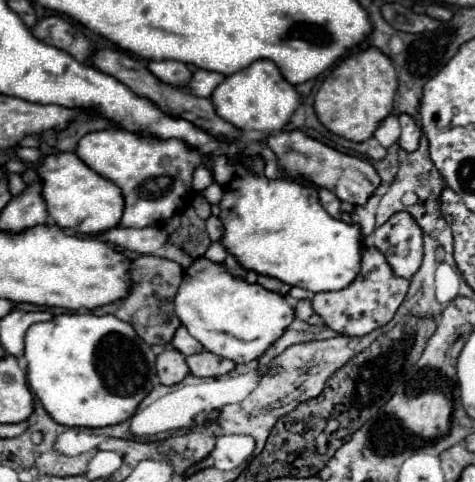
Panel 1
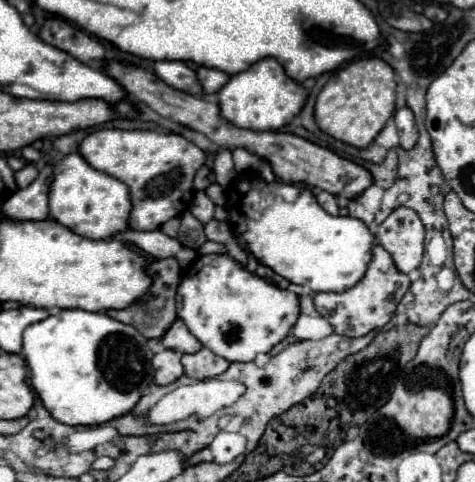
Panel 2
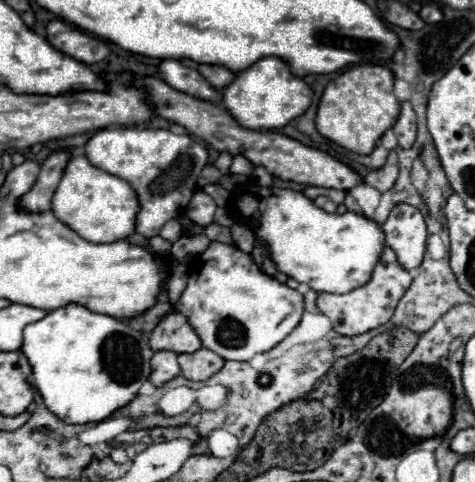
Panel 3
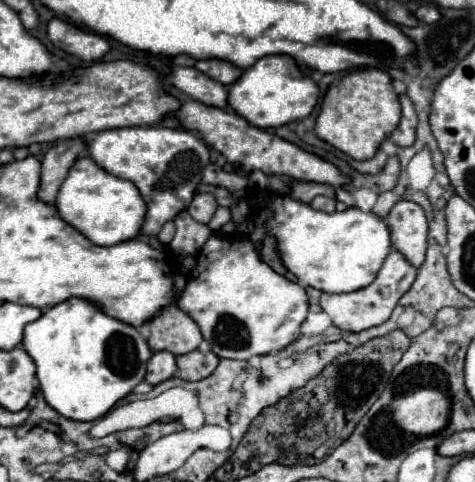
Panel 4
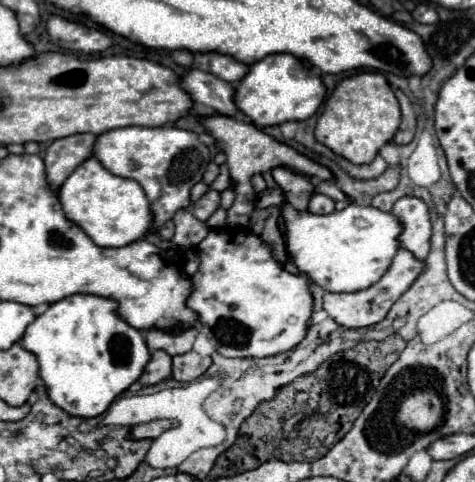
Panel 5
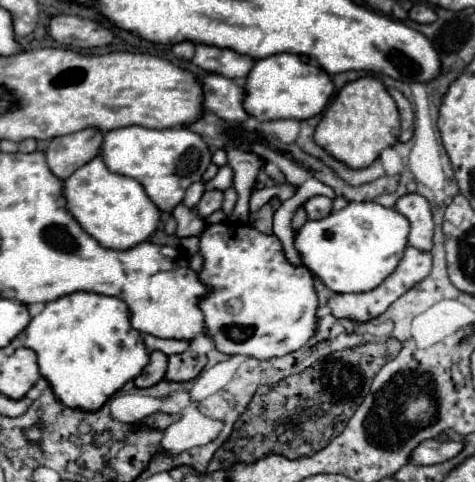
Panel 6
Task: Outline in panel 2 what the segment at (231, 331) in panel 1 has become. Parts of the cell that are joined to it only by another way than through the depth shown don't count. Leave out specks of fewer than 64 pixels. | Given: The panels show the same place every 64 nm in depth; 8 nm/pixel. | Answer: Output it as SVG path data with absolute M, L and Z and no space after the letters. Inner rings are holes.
M206 254L186 270L176 294L176 310L204 348L228 362L252 362L256 354L270 352L288 336L300 316L300 298L256 276L230 254Z

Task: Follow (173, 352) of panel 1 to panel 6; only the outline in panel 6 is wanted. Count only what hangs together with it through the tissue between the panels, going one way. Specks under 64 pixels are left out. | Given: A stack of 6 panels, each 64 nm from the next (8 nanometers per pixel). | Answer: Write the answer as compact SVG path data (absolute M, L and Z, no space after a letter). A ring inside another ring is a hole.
M150 352L150 362L142 370L142 374L134 378L134 384L138 388L150 388L164 378L166 368L168 368L168 356L162 352Z

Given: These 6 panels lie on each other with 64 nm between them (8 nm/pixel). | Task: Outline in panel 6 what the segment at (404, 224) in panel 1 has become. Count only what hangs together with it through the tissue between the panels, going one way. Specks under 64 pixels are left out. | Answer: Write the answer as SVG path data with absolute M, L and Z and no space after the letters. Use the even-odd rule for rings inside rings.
M406 194L406 196L398 198L394 208L410 220L408 242L418 250L430 252L434 220L432 220L432 210L430 210L428 200L420 194Z

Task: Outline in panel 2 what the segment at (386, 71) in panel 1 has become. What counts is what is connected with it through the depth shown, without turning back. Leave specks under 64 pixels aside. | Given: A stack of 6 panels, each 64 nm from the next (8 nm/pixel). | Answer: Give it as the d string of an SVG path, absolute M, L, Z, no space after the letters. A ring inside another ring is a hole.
M380 58L354 60L336 72L316 98L318 128L354 148L368 148L396 112L396 74Z

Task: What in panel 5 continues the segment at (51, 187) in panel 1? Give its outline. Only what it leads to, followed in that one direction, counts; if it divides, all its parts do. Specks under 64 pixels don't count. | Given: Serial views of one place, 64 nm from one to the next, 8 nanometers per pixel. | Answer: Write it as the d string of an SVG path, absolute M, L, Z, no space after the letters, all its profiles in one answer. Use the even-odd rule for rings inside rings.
M94 156L78 166L60 186L60 202L66 218L80 226L102 248L120 248L140 240L154 220L140 184L136 180L110 174Z

